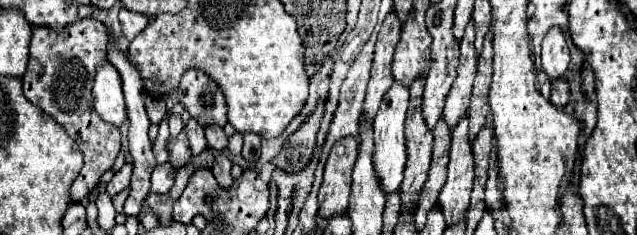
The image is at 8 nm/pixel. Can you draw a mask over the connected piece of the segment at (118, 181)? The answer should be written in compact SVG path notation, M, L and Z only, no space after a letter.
M125 163L125 165L113 175L113 179L107 183L107 189L105 189L105 191L107 191L109 195L115 195L115 193L123 191L125 187L129 187L131 171L133 171L133 165L131 165L131 163Z

